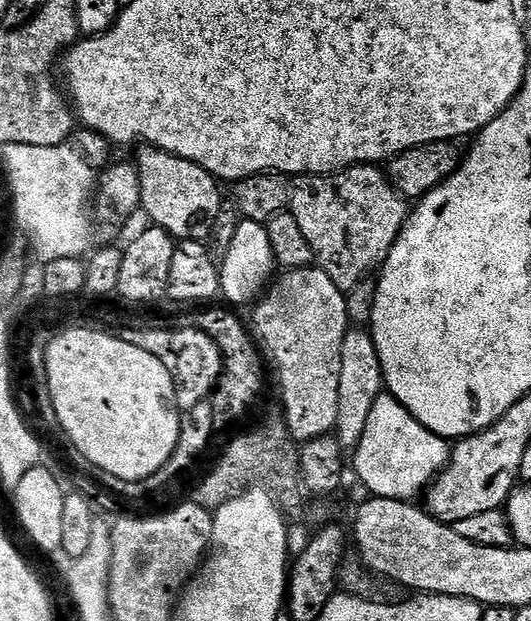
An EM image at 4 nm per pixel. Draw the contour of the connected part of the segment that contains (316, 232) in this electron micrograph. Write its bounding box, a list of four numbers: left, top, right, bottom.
[288,163,407,295]

